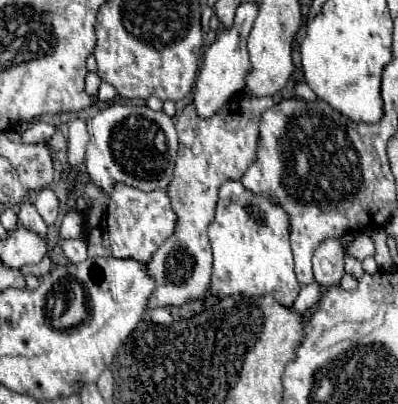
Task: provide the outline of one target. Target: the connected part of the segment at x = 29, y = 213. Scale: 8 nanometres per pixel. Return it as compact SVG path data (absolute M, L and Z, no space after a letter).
M25 202L25 204L21 206L21 210L19 210L19 224L23 224L23 226L29 228L29 230L35 230L35 232L41 230L41 234L47 232L43 220L39 218L39 222L37 222L37 218L39 218L39 214L37 214L35 206L29 204L29 202Z

